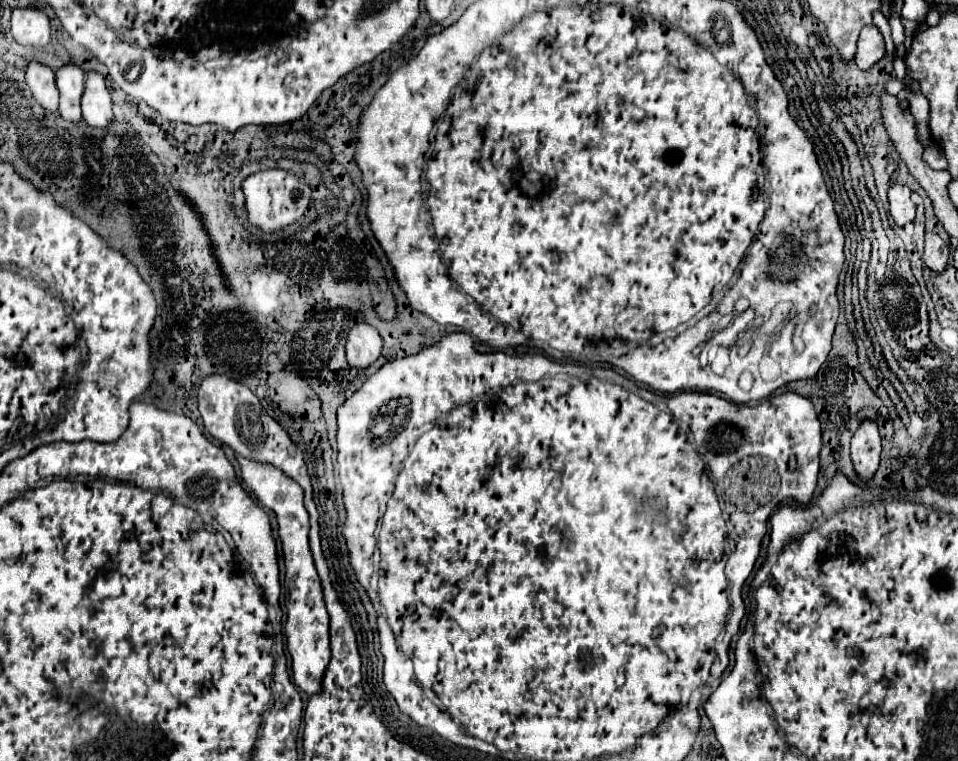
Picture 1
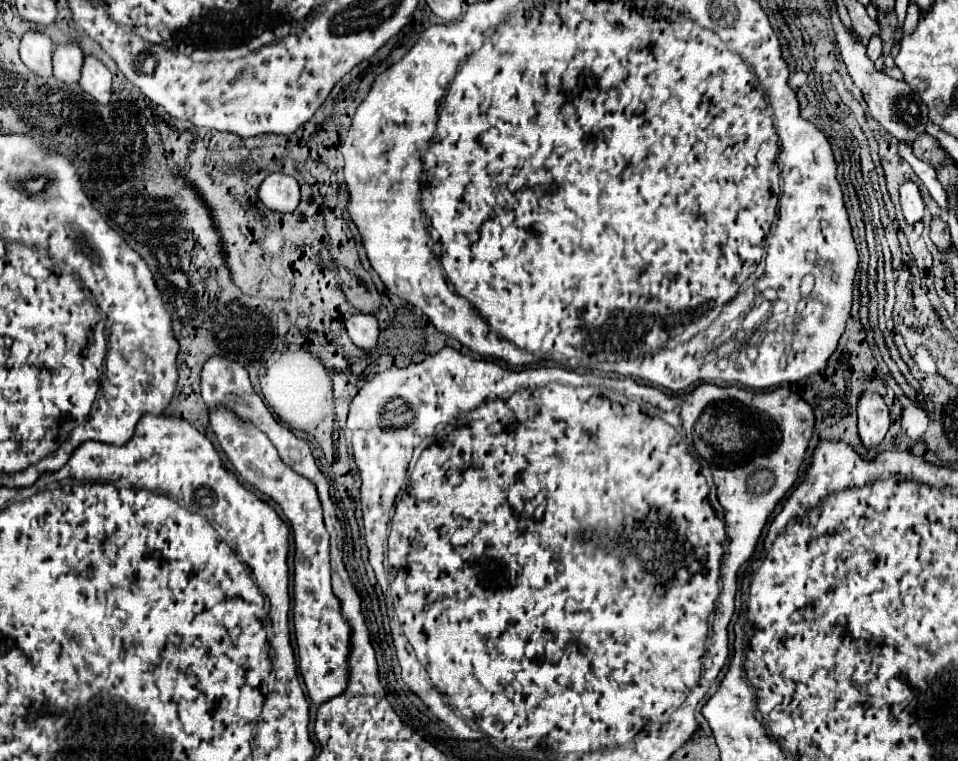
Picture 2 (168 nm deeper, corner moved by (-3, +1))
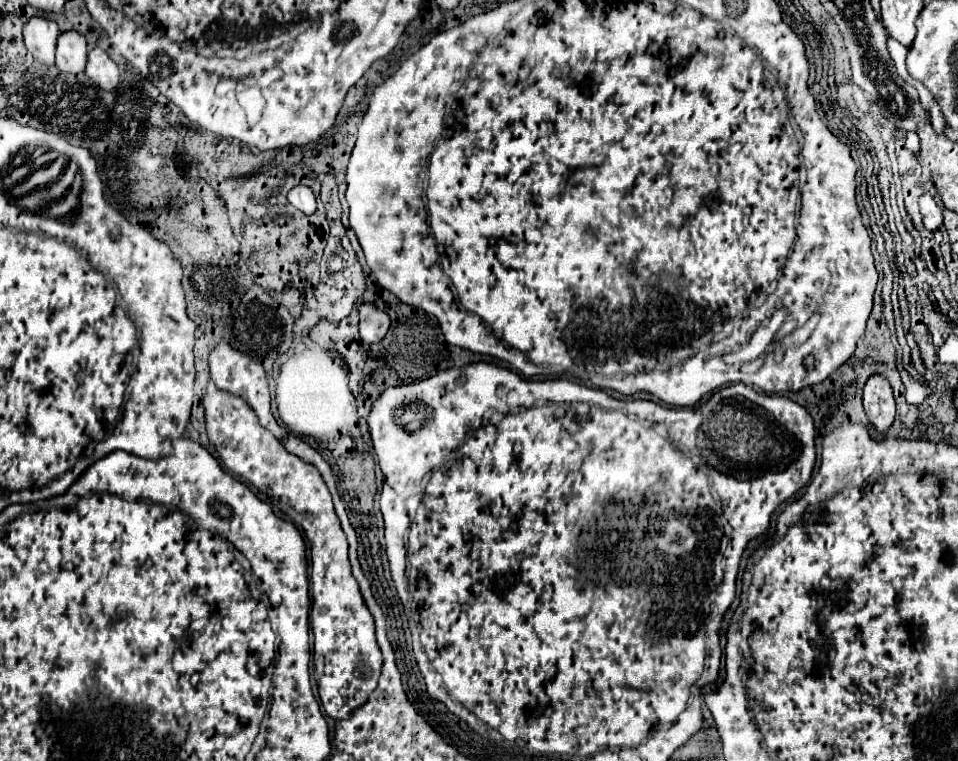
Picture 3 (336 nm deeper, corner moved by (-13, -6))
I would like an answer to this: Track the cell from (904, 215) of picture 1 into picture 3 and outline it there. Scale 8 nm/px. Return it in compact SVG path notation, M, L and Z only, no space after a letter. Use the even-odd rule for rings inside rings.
M924 193L920 197L920 213L922 213L922 223L924 223L926 229L934 231L942 225L942 211L936 207L930 193Z

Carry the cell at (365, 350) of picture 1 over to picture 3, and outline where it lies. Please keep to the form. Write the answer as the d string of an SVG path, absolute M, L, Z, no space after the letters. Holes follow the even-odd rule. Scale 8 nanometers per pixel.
M370 303L360 307L360 337L364 343L380 343L390 327L390 317Z

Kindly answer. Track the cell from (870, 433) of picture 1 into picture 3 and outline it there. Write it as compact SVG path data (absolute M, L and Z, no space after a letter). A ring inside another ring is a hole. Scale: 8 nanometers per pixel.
M872 375L864 385L864 411L872 427L884 435L896 417L894 395L890 383L882 375Z

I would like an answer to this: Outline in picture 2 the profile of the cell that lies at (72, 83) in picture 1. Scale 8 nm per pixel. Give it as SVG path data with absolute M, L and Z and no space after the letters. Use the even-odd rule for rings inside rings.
M76 42L56 44L54 56L52 56L54 78L58 78L64 84L78 82L82 60L84 60L84 54L82 54L82 50L80 50L80 46Z

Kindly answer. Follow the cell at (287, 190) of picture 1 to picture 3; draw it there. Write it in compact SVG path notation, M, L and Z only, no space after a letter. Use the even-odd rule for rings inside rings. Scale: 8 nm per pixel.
M298 185L298 187L290 189L288 201L290 201L290 205L294 205L296 209L300 209L304 215L312 215L312 213L316 211L316 197L314 197L314 193L312 193L310 187Z

